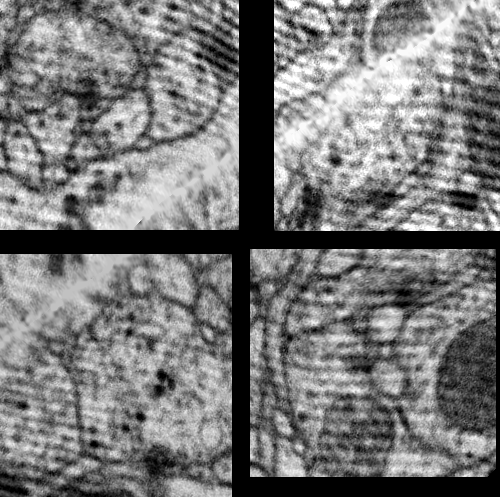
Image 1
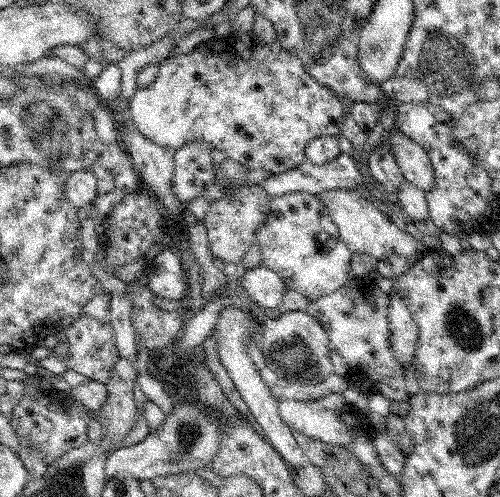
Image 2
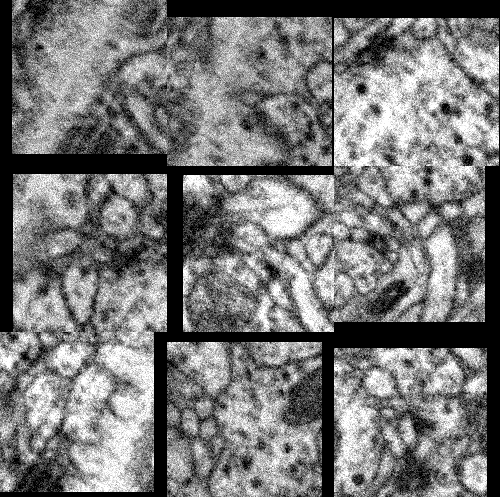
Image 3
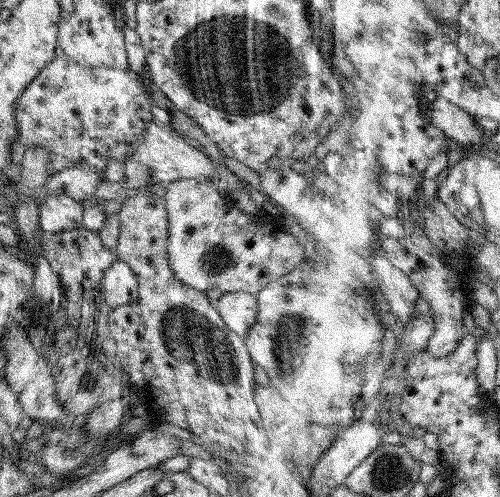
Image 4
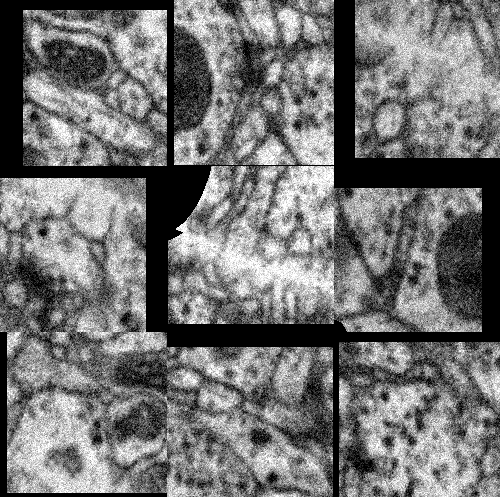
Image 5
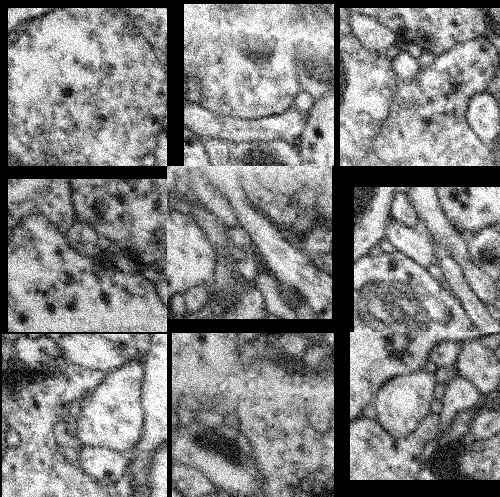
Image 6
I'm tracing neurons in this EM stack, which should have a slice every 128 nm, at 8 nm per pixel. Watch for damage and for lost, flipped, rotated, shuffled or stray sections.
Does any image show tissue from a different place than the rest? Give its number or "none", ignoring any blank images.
none

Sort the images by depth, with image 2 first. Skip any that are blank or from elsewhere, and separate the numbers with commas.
2, 3, 1, 6, 5, 4

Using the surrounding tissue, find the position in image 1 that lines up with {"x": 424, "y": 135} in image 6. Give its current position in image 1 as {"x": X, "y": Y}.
{"x": 423, "y": 269}

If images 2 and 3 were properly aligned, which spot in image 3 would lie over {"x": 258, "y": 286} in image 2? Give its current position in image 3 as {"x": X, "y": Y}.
{"x": 77, "y": 455}

